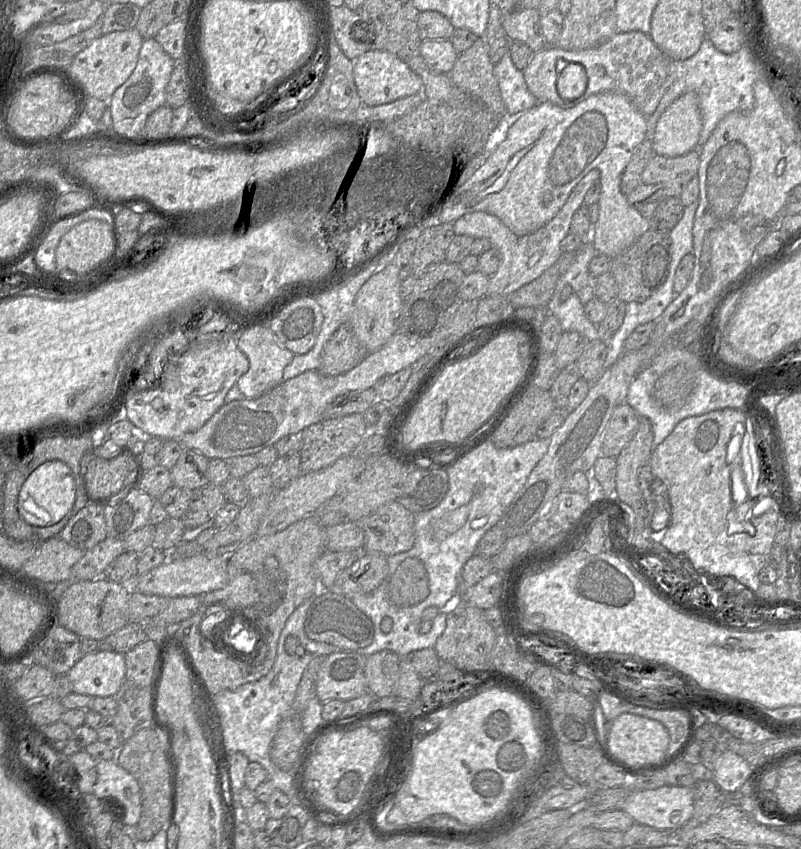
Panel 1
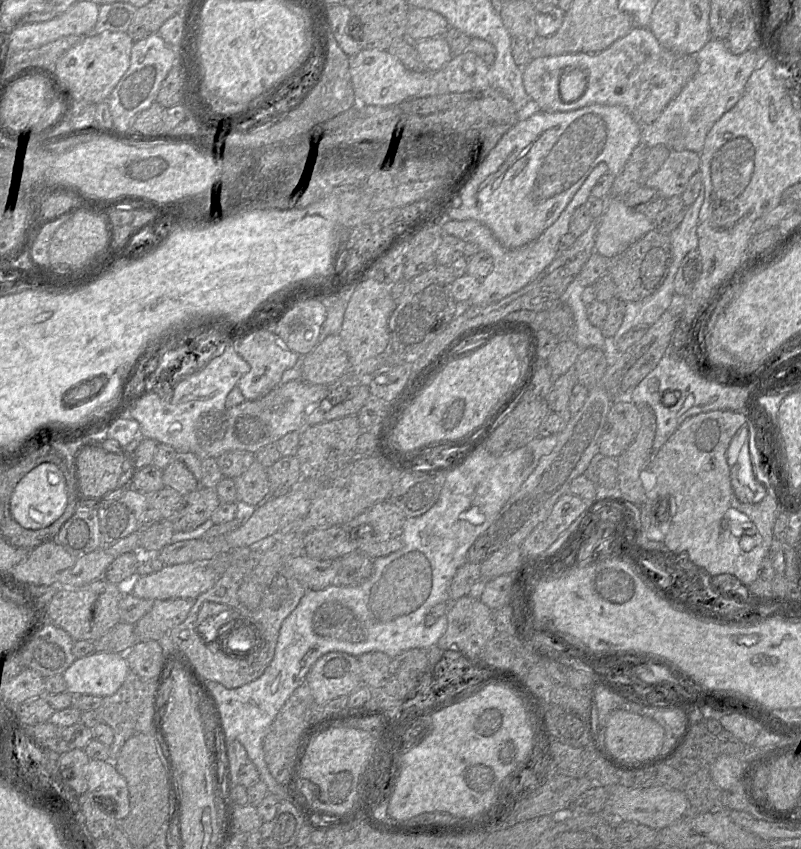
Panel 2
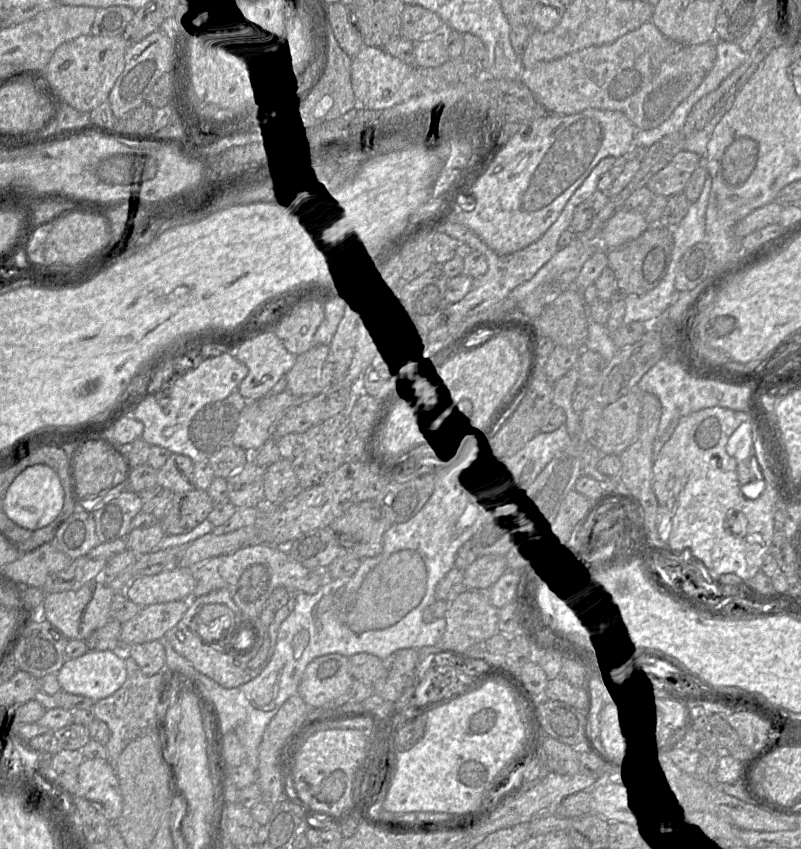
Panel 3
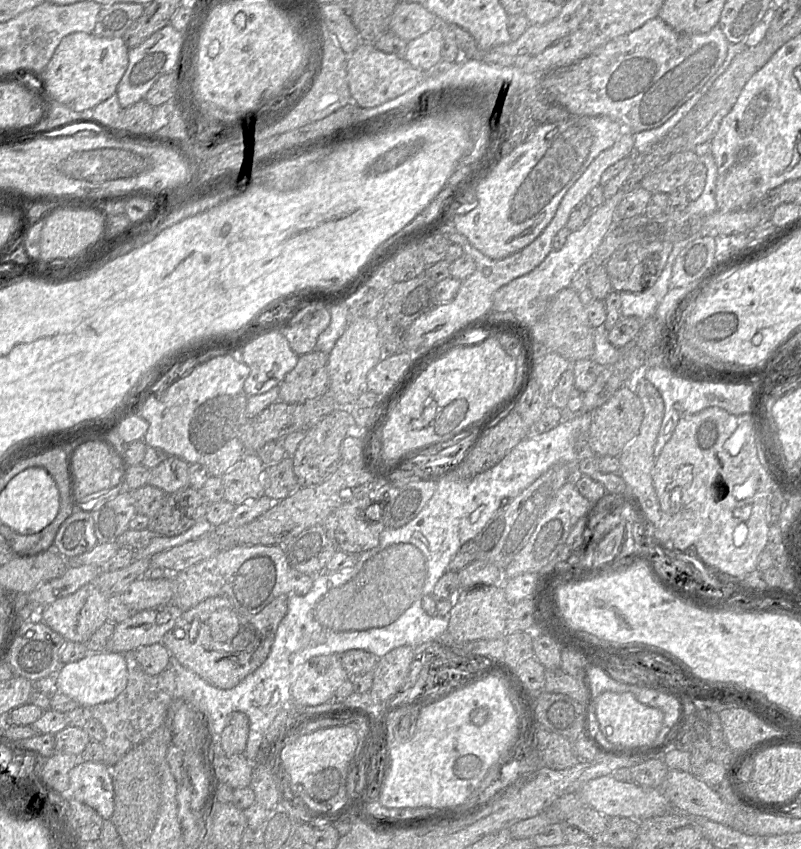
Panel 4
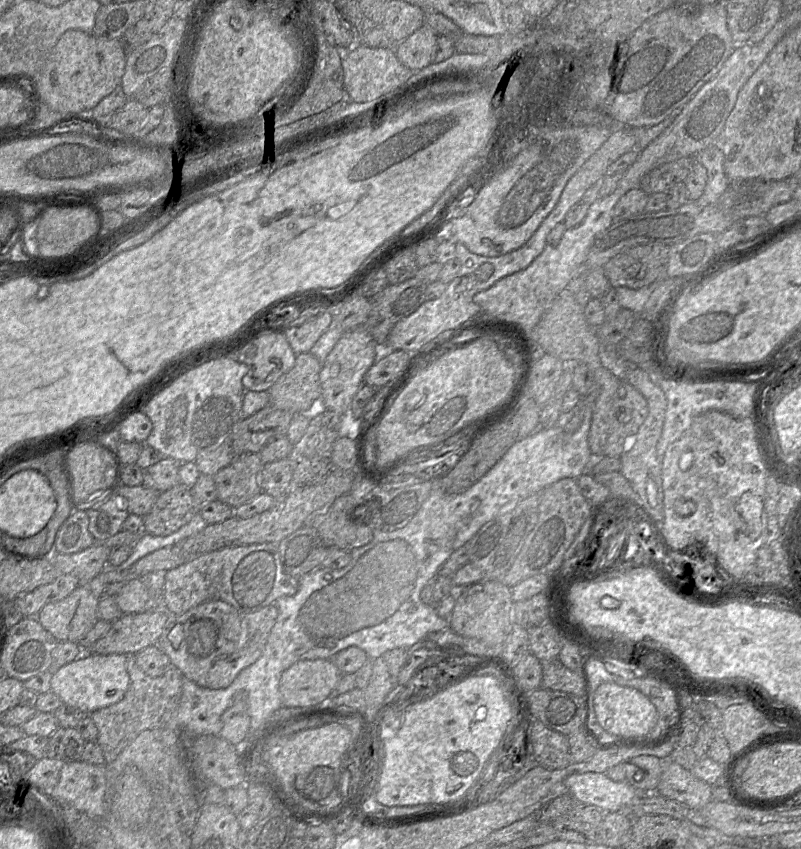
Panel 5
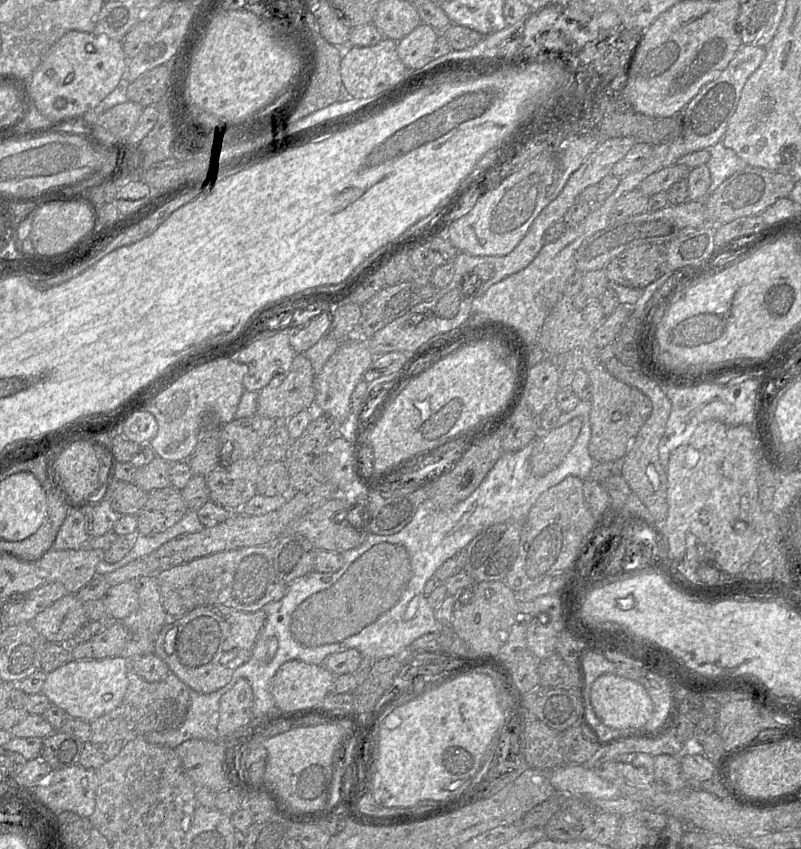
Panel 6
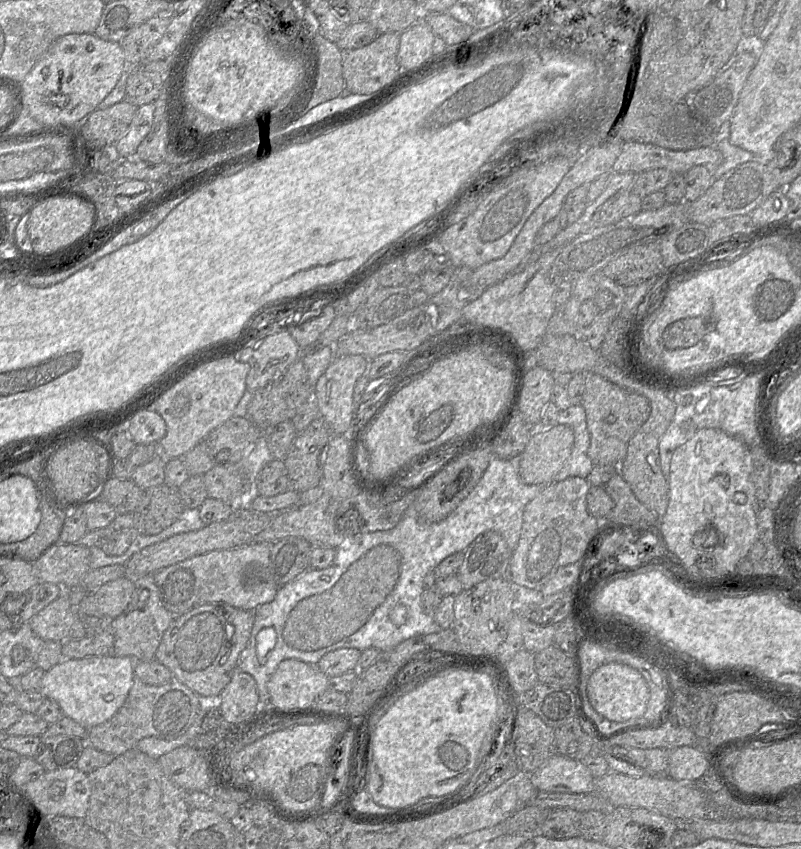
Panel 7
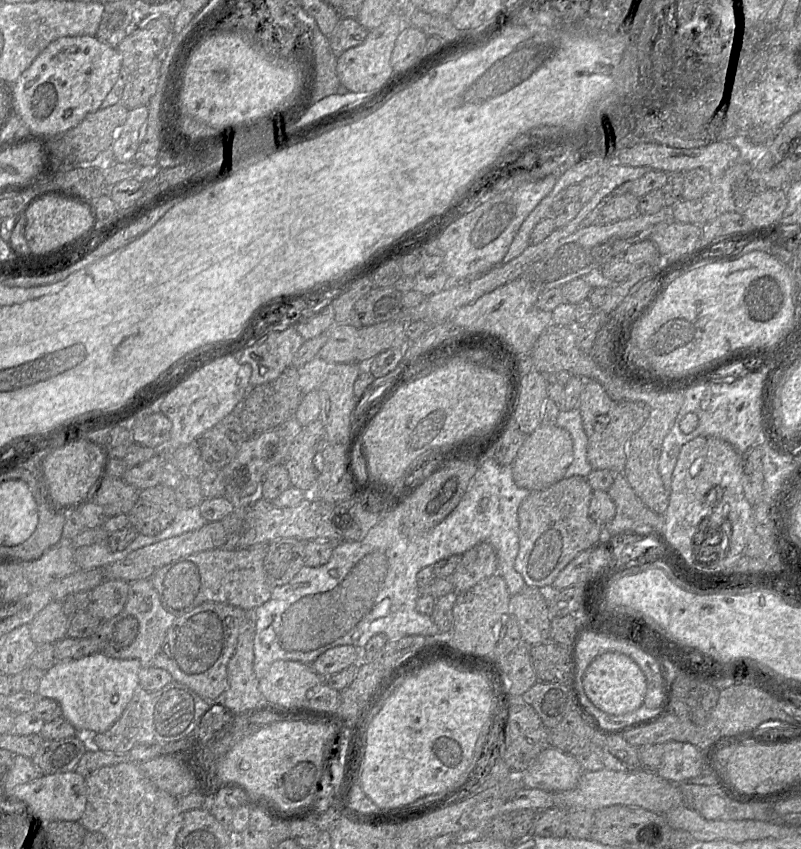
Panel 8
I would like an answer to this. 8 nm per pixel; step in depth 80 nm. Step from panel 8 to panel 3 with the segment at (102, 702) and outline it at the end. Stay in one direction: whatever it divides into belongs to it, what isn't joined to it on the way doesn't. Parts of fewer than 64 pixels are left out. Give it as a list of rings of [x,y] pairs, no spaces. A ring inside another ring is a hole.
[[[89,651],[87,654],[66,660],[57,673],[61,690],[99,701],[113,695],[127,678],[125,654],[123,651]]]

